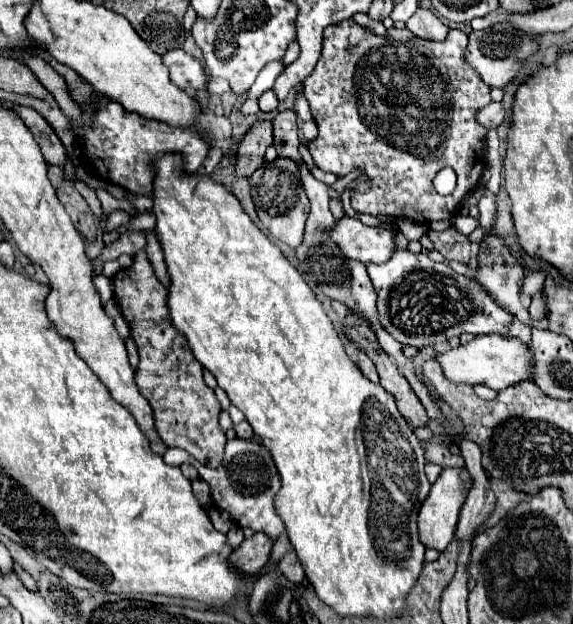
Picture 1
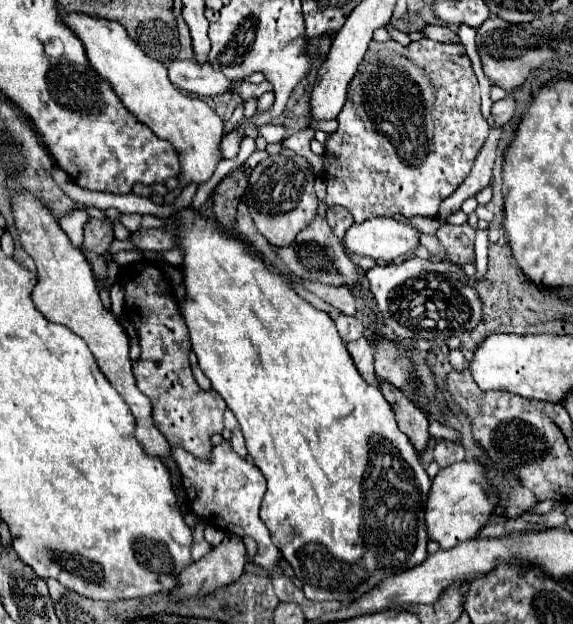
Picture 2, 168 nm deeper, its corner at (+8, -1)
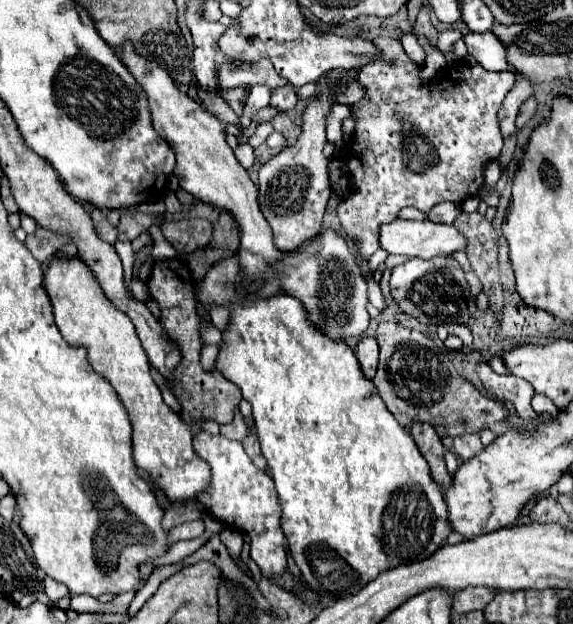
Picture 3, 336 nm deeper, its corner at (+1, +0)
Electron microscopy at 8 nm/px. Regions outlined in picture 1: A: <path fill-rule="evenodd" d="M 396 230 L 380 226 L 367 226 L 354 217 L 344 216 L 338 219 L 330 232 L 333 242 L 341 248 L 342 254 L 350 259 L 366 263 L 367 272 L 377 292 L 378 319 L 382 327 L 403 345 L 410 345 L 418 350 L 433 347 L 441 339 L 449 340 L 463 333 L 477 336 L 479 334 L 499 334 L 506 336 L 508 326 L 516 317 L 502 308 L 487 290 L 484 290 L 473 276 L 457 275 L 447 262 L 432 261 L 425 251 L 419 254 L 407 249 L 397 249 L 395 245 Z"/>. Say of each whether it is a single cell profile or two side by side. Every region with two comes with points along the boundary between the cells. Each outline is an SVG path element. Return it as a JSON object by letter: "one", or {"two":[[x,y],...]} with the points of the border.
{"A":{"two":[[396,248],[384,262],[369,262],[366,264]]}}

